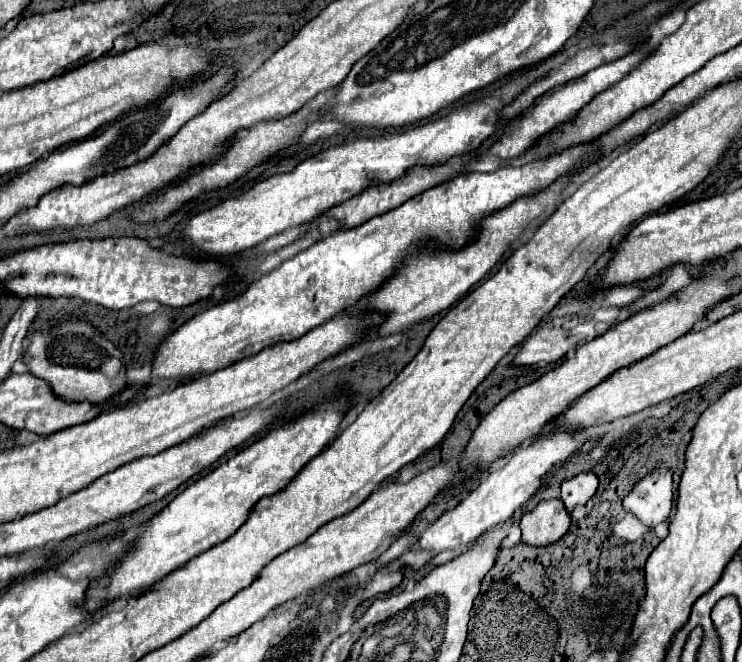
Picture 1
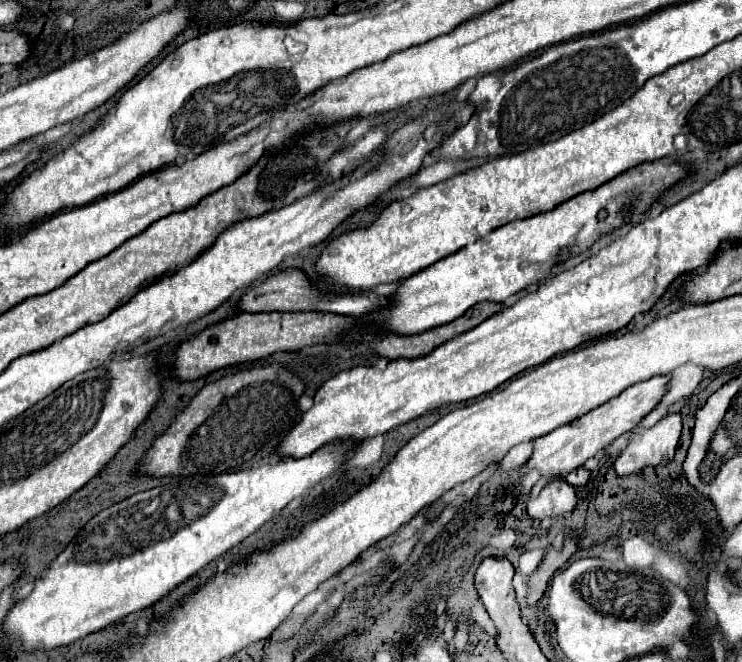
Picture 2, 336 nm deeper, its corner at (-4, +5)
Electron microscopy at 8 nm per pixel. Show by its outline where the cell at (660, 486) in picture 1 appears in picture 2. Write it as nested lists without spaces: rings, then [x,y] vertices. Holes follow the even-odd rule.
[[[668,414],[656,426],[632,438],[632,442],[622,450],[622,454],[614,462],[616,474],[630,476],[642,472],[648,466],[650,468],[668,466],[674,460],[680,430],[682,430],[680,414]]]

